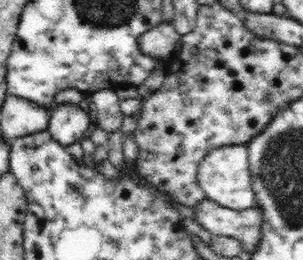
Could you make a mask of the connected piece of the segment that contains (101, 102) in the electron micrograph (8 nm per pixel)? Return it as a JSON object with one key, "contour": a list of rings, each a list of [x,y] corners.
{"contour":[[[100,89],[90,93],[90,101],[95,105],[98,126],[106,133],[114,133],[122,127],[125,115],[120,111],[120,100],[115,90]]]}

